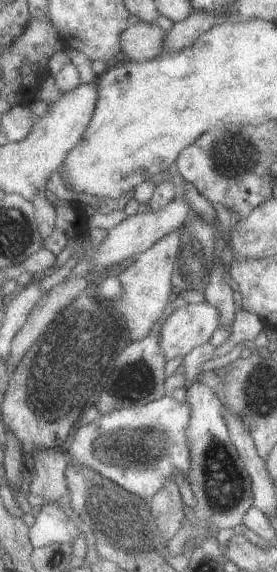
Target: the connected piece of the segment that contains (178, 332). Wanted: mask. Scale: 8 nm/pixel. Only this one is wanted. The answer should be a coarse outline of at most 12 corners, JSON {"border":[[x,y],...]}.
{"border":[[177,308],[159,332],[165,360],[208,342],[219,310]]}

